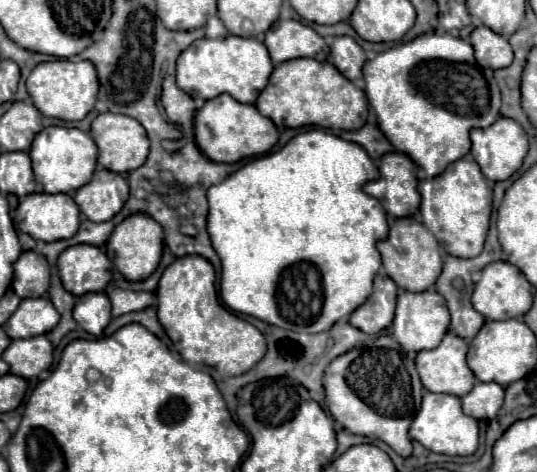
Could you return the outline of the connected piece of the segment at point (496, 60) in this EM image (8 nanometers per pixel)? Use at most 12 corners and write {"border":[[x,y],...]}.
{"border":[[488,27],[470,35],[480,67],[502,69],[512,63],[506,37]]}

